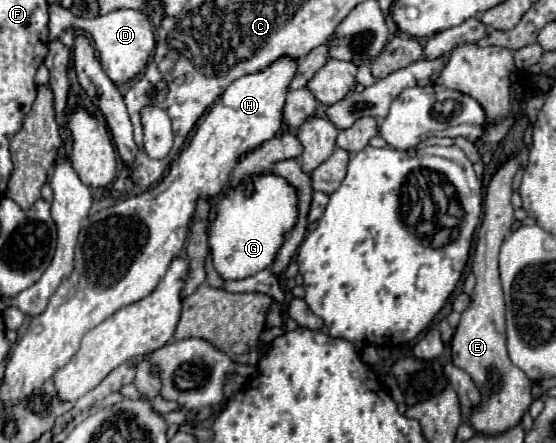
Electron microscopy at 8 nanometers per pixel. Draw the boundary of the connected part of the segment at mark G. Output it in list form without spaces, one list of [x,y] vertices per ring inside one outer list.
[[[275,174],[255,176],[253,192],[249,196],[243,194],[243,186],[227,188],[225,196],[217,202],[217,216],[209,226],[209,248],[211,248],[215,270],[223,278],[237,280],[237,278],[247,278],[269,268],[271,262],[275,260],[279,246],[283,244],[285,234],[295,226],[295,222],[297,222],[297,194],[281,176],[275,176]]]

